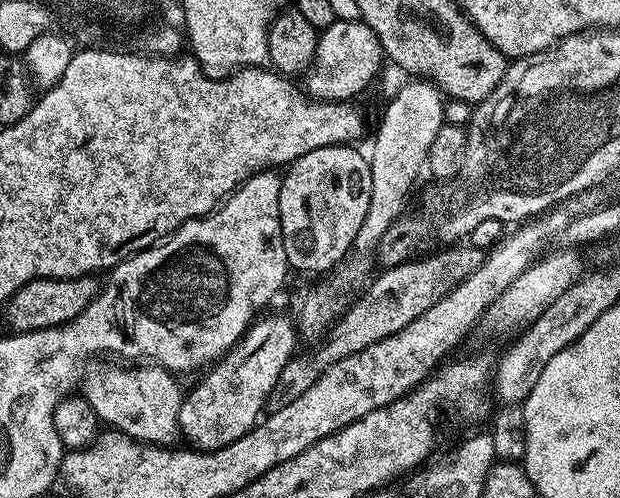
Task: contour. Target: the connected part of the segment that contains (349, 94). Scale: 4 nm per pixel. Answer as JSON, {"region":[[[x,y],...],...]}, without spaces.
{"region":[[[337,20],[330,27],[319,30],[316,50],[307,66],[307,96],[313,101],[351,102],[372,81],[376,64],[385,60],[384,50],[380,48],[378,35],[362,20]]]}

